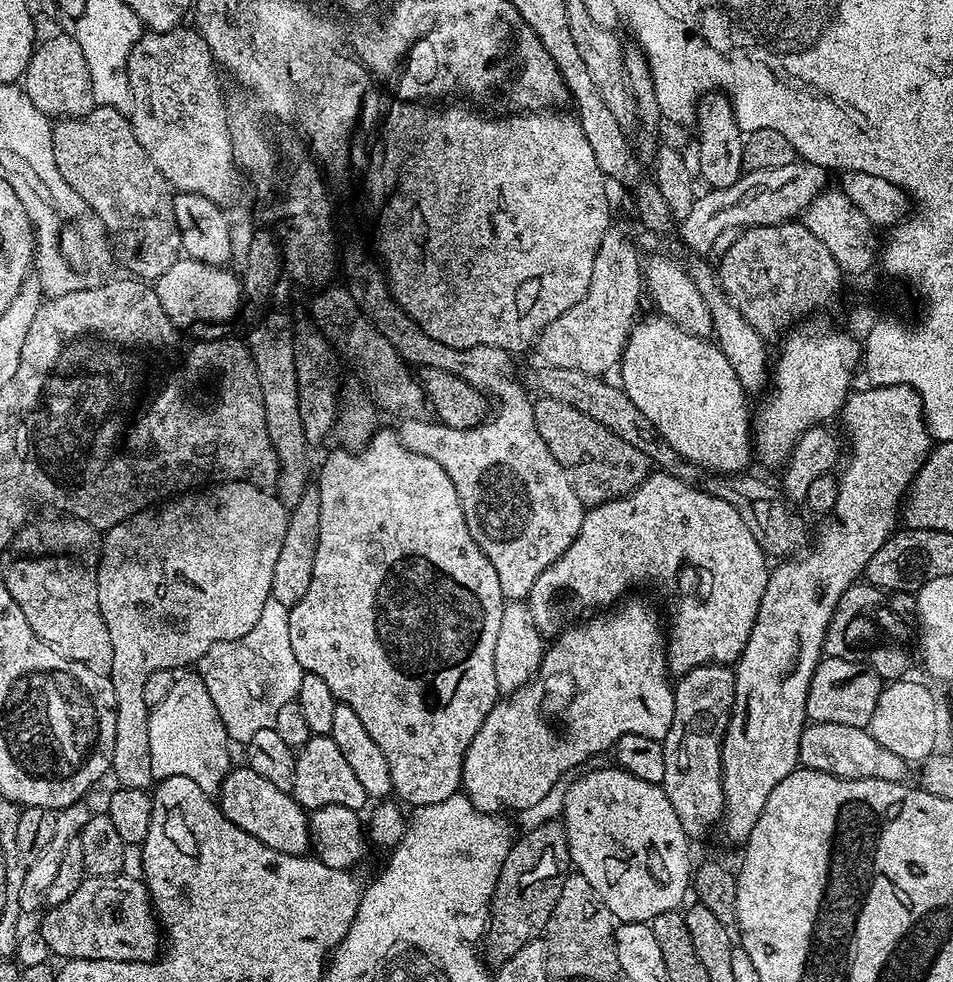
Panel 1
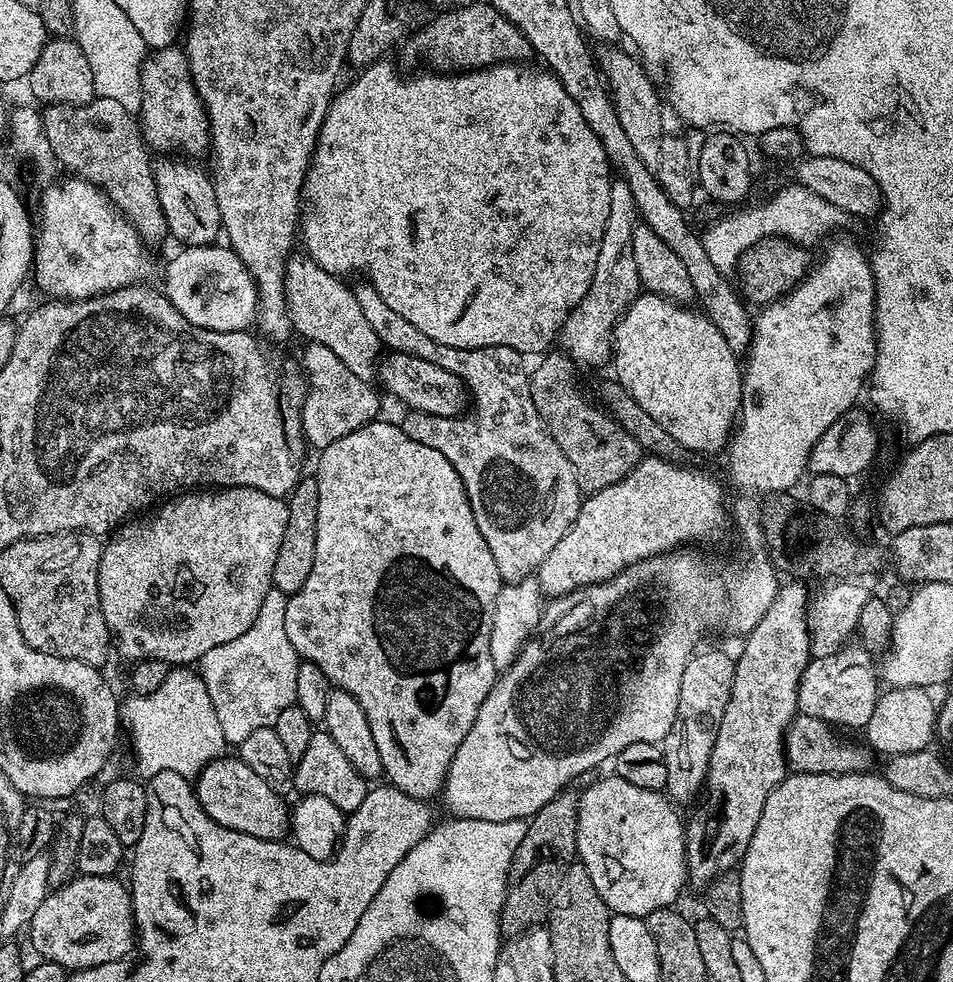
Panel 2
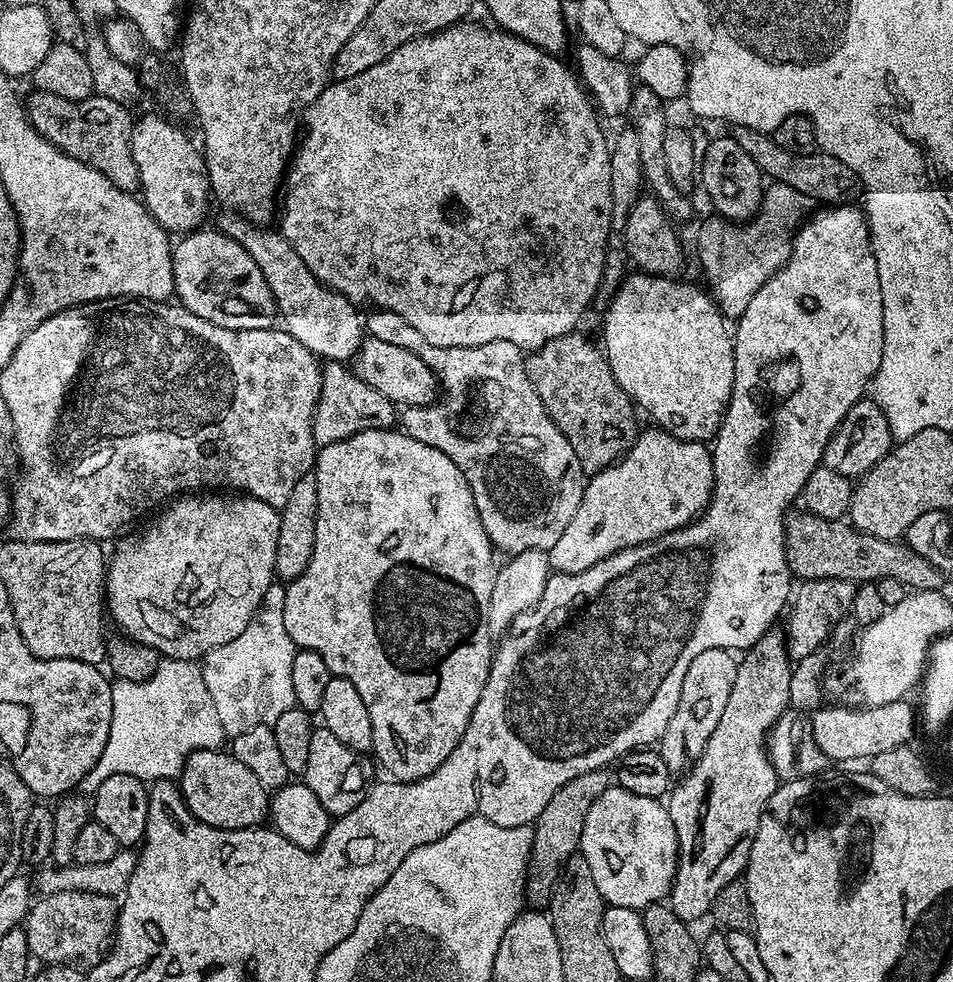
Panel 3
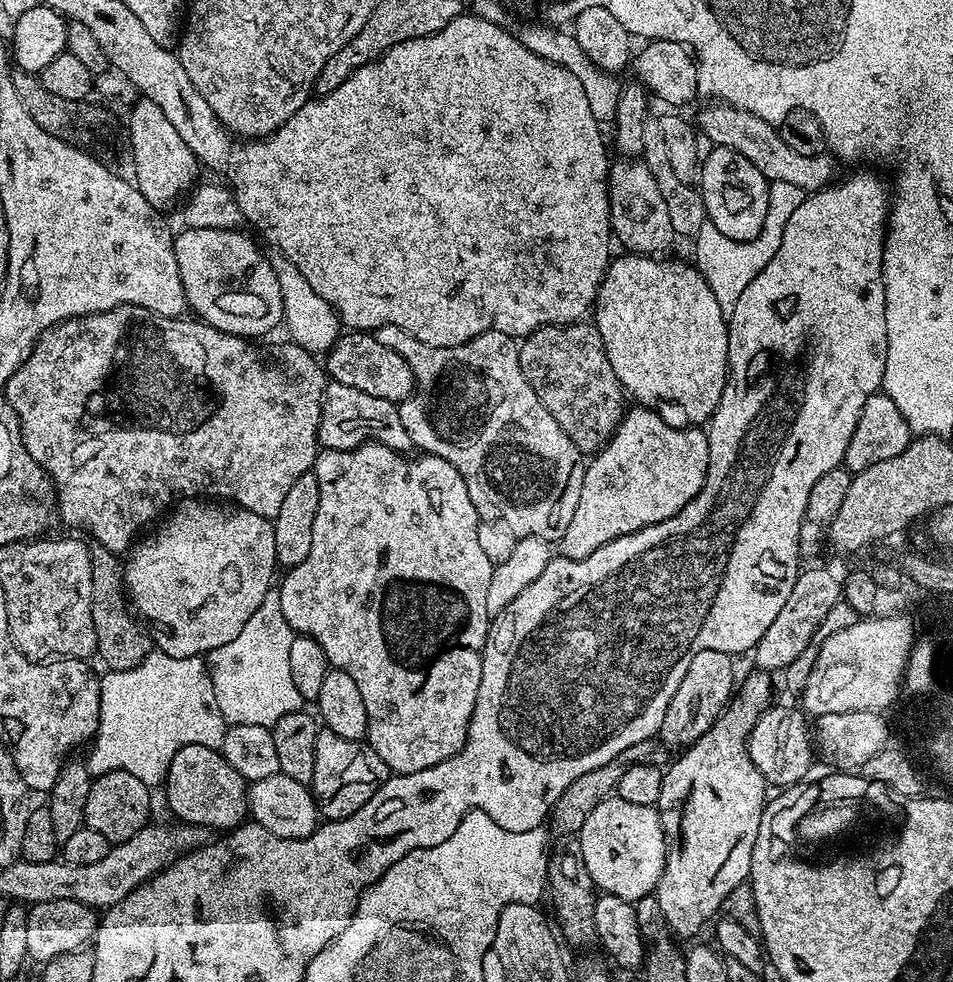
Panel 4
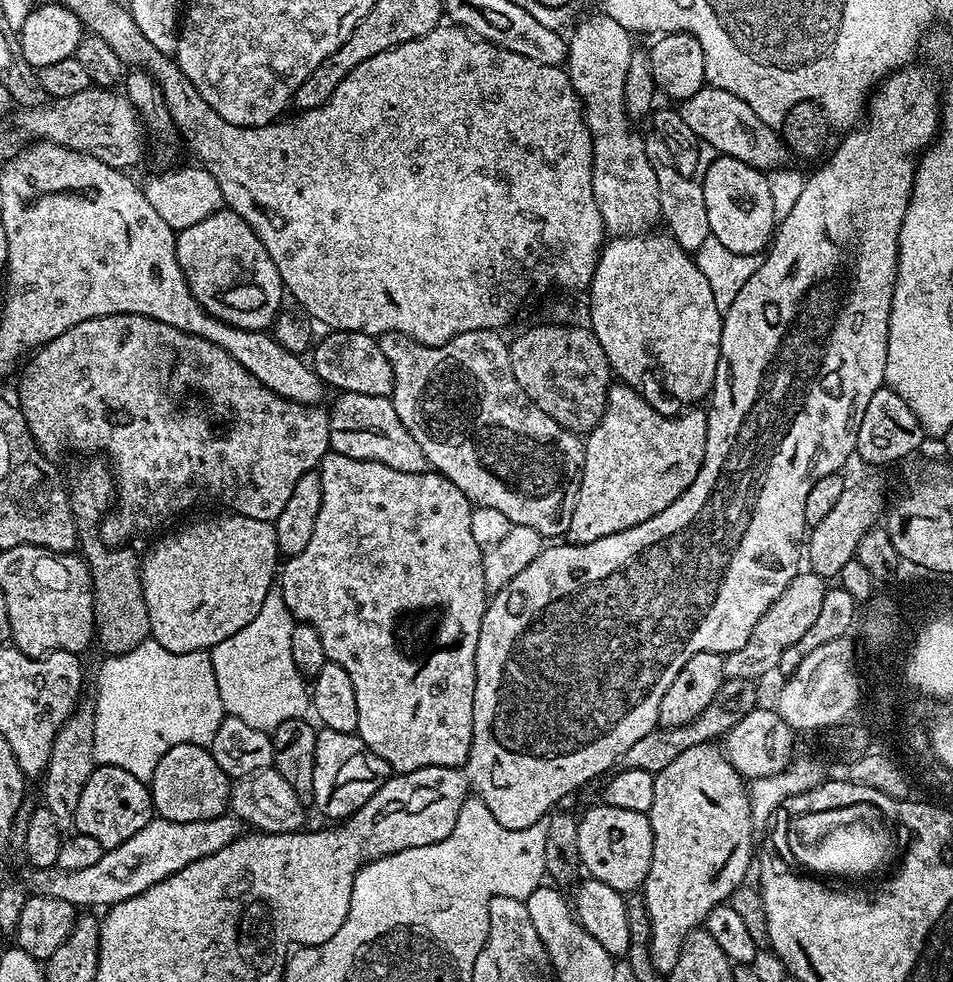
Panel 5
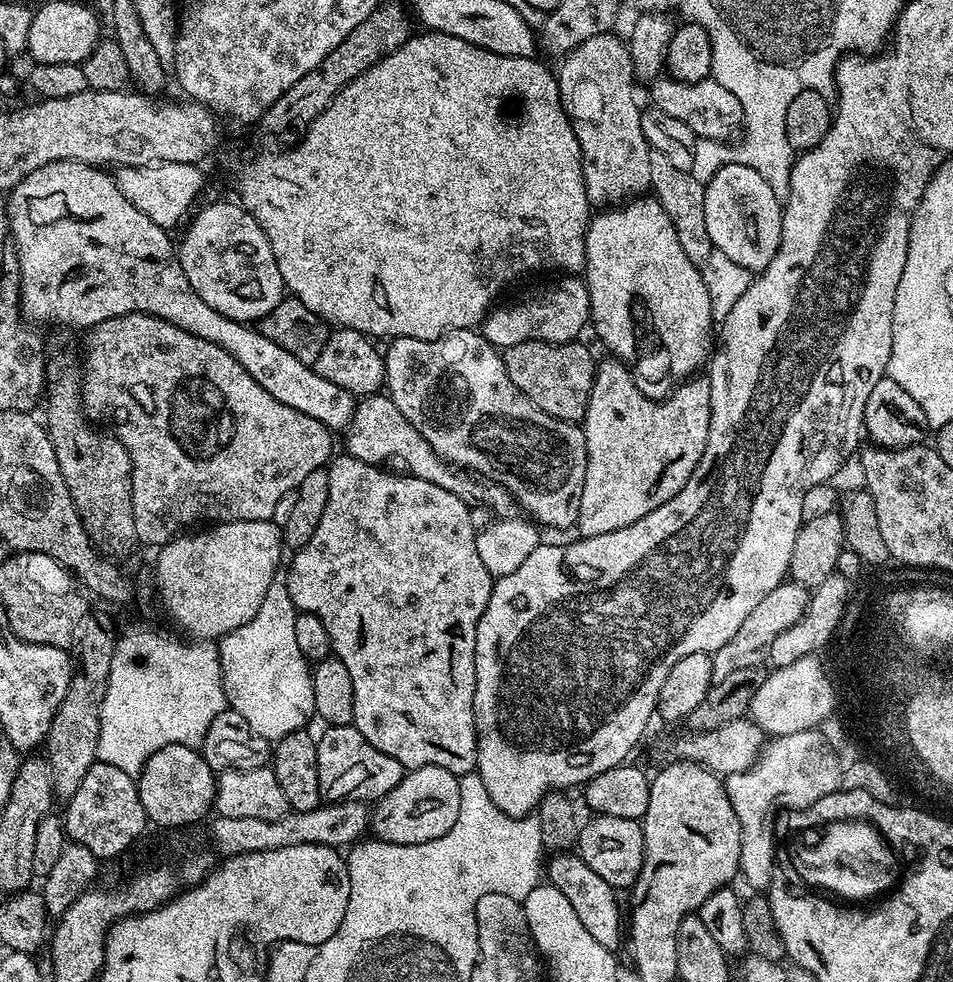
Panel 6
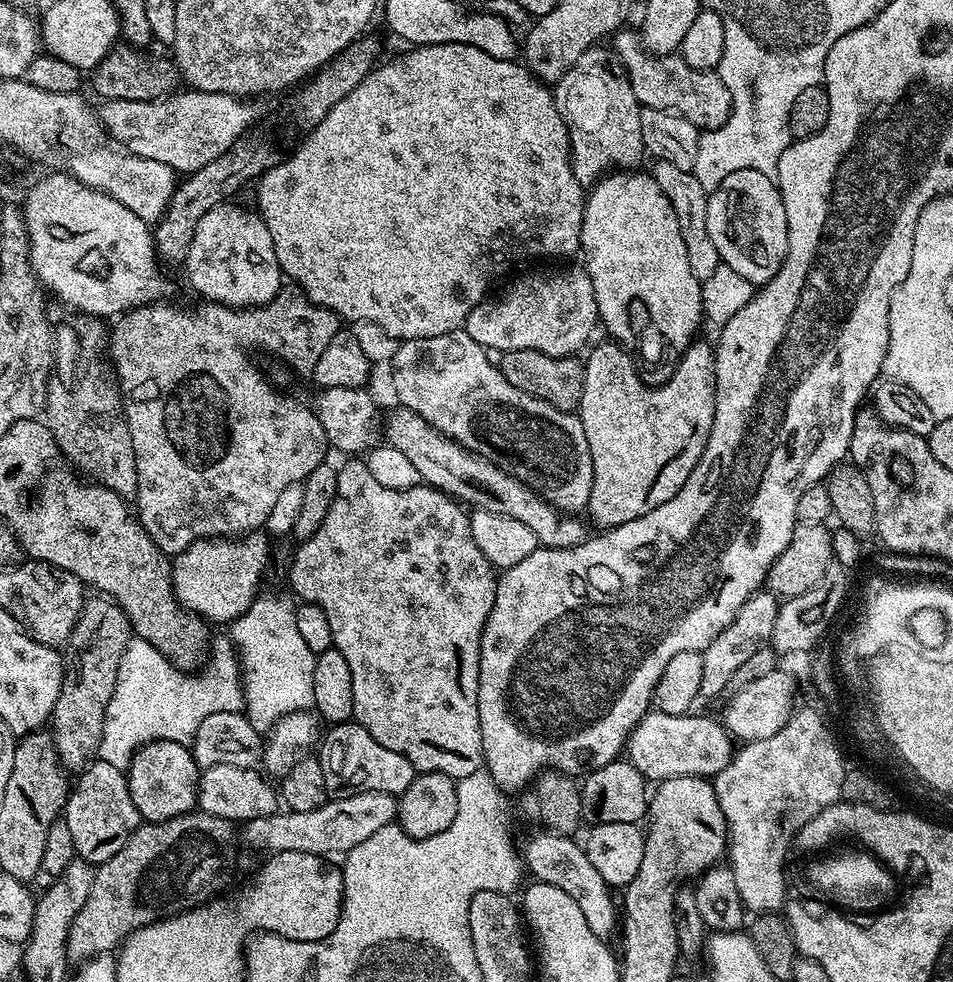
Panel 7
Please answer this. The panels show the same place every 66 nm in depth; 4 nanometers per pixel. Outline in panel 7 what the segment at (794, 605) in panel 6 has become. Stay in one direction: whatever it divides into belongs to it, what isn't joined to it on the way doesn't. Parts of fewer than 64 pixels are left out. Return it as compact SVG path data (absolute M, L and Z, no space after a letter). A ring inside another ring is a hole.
M767 590L756 592L738 610L734 622L710 642L710 646L702 654L702 686L700 696L716 696L720 691L727 689L732 680L732 675L742 662L750 658L752 651L759 645L763 645L769 639L774 630L774 618L778 614L780 604L776 593Z

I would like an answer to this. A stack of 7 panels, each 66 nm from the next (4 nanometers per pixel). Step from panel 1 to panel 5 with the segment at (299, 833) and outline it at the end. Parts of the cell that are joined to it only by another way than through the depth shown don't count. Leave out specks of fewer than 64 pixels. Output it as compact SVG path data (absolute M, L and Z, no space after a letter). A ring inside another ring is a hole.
M203 744L174 746L158 758L150 781L155 815L170 822L194 822L225 815L230 804L230 779Z

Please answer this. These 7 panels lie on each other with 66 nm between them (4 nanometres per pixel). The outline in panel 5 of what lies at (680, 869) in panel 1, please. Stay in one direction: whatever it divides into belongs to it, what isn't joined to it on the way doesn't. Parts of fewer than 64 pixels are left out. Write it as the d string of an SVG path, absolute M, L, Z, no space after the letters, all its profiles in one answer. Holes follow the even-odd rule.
M597 802L584 817L579 817L578 854L583 871L591 879L606 882L606 886L625 894L635 893L643 885L654 854L654 834L647 815Z

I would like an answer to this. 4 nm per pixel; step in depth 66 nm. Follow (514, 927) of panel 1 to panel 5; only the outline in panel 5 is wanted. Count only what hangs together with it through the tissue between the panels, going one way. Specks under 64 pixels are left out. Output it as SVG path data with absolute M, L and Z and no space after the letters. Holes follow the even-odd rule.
M725 679L724 684L718 690L718 694L714 696L714 700L706 706L694 722L687 723L686 726L682 727L655 728L645 737L638 738L638 742L634 742L630 746L630 750L626 750L620 761L617 761L617 769L646 770L647 773L656 775L670 766L671 762L674 762L675 758L678 758L684 750L688 750L692 746L717 741L718 737L720 739L725 737L730 729L733 729L746 714L758 706L756 686L757 683L753 680Z

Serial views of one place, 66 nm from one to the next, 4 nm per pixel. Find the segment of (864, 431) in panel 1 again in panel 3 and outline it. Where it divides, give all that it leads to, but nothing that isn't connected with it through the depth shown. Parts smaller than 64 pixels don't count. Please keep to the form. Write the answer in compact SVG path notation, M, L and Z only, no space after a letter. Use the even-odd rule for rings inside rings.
M769 630L743 656L736 666L736 677L730 690L730 699L726 702L726 711L722 713L718 726L714 726L710 742L706 742L699 758L679 777L680 785L678 780L666 797L670 822L674 822L678 838L676 877L672 880L670 903L674 914L689 922L707 917L718 894L722 894L730 882L743 877L754 838L758 834L760 819L778 786L776 771L768 757L768 733L780 715L789 711L790 676L794 664L788 655L785 637L781 633L779 636L776 630Z

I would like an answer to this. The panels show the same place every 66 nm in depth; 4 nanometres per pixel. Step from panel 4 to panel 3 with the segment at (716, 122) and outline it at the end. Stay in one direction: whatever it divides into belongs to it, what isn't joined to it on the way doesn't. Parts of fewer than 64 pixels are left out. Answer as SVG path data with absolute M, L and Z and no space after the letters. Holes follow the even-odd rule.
M737 127L734 132L734 139L750 158L759 166L761 173L769 181L794 186L794 190L799 190L813 200L824 206L835 206L843 204L853 199L852 195L856 191L861 191L860 179L838 158L822 151L814 151L810 154L798 154L790 150L782 150L778 142L767 132L750 130L749 128ZM821 200L821 201L820 201Z

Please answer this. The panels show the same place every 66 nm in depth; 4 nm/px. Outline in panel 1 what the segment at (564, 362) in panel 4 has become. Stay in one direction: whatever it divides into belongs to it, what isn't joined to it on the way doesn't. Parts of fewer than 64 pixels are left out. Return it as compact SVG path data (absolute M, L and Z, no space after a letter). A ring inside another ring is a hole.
M540 396L532 409L542 442L550 446L550 454L554 454L563 468L567 468L570 482L584 505L605 504L620 496L627 496L650 475L650 461L642 450L630 446L618 434L612 433L574 405Z

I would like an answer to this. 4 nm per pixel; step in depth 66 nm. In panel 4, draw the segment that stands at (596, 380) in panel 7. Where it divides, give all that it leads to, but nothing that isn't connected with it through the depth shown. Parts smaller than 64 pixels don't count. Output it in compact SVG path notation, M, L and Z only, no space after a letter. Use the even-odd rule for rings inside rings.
M632 407L625 411L623 422L616 427L616 432L607 444L587 461L582 478L582 494L578 494L574 518L558 542L559 555L581 560L614 538L629 536L651 524L661 524L685 508L706 482L706 470L710 462L707 431L700 426L675 428L651 408Z

